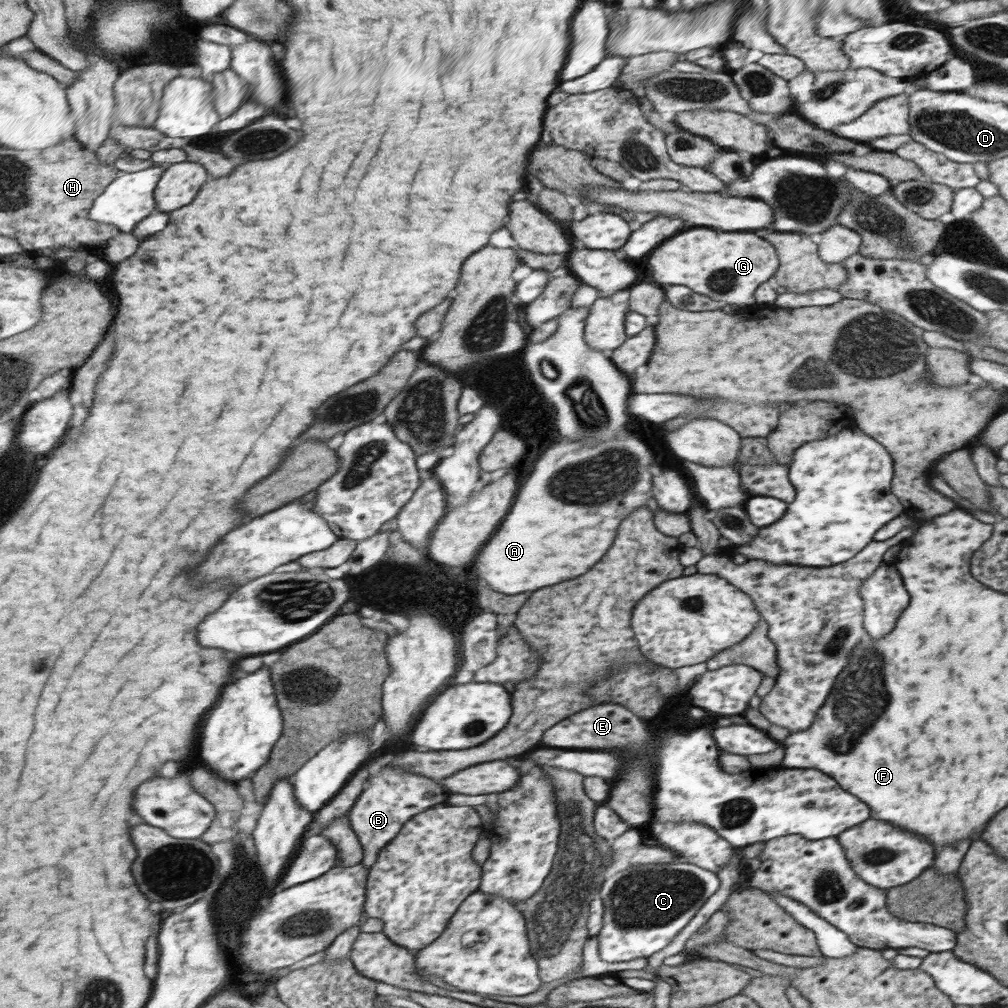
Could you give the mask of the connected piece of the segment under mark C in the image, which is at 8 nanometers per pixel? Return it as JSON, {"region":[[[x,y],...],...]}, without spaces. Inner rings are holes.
{"region":[[[691,863],[627,866],[603,882],[598,892],[603,904],[603,921],[595,935],[597,955],[605,962],[627,962],[663,950],[720,886],[717,874]]]}

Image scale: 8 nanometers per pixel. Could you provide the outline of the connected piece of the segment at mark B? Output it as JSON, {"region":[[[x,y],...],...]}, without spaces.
{"region":[[[387,765],[371,774],[364,784],[347,816],[351,818],[351,826],[355,826],[355,834],[362,846],[361,863],[367,868],[378,860],[379,850],[397,835],[405,822],[434,805],[446,804],[449,798],[435,780]]]}

